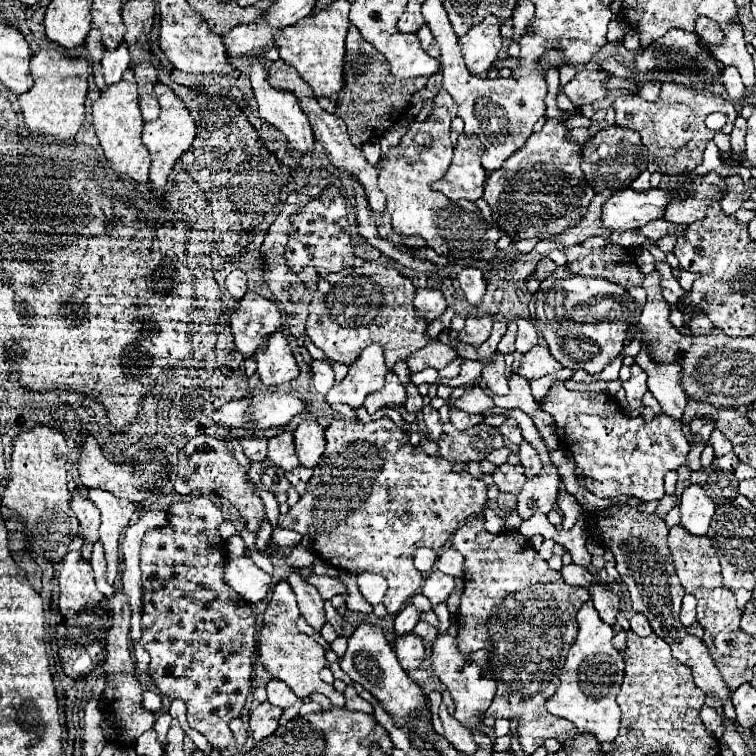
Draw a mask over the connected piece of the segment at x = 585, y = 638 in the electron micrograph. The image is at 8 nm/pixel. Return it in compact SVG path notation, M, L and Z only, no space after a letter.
M592 602L578 612L578 636L566 656L562 668L560 686L546 700L546 710L554 716L570 720L578 734L592 734L598 742L614 742L620 726L620 708L616 704L616 694L624 678L622 654L612 646L614 632L600 620Z

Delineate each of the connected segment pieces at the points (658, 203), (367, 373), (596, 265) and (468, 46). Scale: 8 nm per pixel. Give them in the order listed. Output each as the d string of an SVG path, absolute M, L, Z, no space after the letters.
M692 178L678 180L674 186L650 188L646 194L634 192L630 188L620 190L604 204L602 226L614 232L624 232L630 228L640 228L652 220L658 220L664 216L666 206L674 196L682 200L688 196L686 184L690 182Z
M370 344L358 356L358 360L348 366L346 378L328 390L326 402L344 402L350 408L360 408L370 392L384 386L386 374L388 368L384 362L384 348L380 344Z
M576 244L572 248L562 248L566 254L566 268L572 276L596 276L620 284L624 290L640 286L644 274L636 264L636 250L622 248L618 244L606 244L598 250L582 248Z
M488 16L480 24L476 24L466 36L460 38L460 46L470 74L486 72L492 66L492 62L498 58L502 46L498 18Z

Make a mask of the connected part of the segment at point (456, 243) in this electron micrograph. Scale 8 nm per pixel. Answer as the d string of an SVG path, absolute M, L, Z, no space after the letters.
M440 90L434 102L436 108L432 116L426 122L412 124L402 136L400 144L390 148L388 154L380 160L378 186L386 194L388 212L392 214L392 228L406 236L422 236L440 256L452 254L454 258L464 260L494 260L498 254L496 242L500 238L498 226L488 224L474 202L452 202L442 192L434 192L430 188L430 182L441 179L450 166L450 120L458 110L452 96L444 90Z

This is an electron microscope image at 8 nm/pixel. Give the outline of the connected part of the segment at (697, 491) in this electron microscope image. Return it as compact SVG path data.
M690 484L680 502L680 516L682 516L682 526L696 536L706 536L710 520L714 516L714 502L704 494L700 486Z

